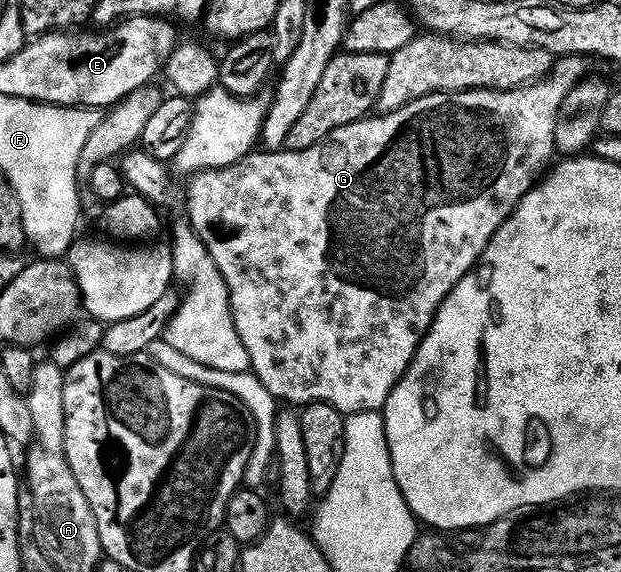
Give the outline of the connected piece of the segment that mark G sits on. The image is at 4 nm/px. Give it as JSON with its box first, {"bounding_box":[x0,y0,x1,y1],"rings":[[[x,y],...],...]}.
{"bounding_box":[186,57,588,417],"rings":[[[583,57],[560,58],[547,78],[512,91],[458,91],[452,95],[426,95],[396,111],[379,113],[345,125],[325,141],[313,145],[313,149],[259,149],[228,167],[201,171],[190,176],[186,222],[197,233],[197,237],[201,237],[221,277],[225,277],[233,321],[241,337],[241,345],[245,345],[249,353],[251,371],[274,399],[283,405],[324,403],[337,409],[345,417],[370,411],[382,412],[386,408],[393,389],[409,369],[421,341],[433,325],[439,306],[475,268],[501,225],[505,225],[508,217],[519,208],[519,202],[531,192],[544,174],[547,147],[549,151],[555,145],[553,129],[557,125],[561,101],[569,97],[578,83],[588,78],[587,63],[588,60]]]}

